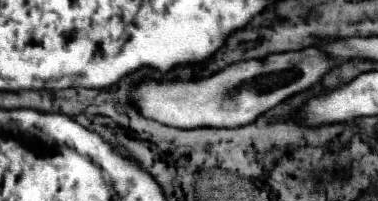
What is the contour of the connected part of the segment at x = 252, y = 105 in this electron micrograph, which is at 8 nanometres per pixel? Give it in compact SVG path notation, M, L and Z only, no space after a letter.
M309 46L299 52L271 54L265 60L247 60L231 64L225 70L203 80L155 82L145 80L133 90L133 102L145 118L175 128L237 128L253 122L259 114L275 108L285 98L305 92L319 84L323 76L339 66L323 48Z

